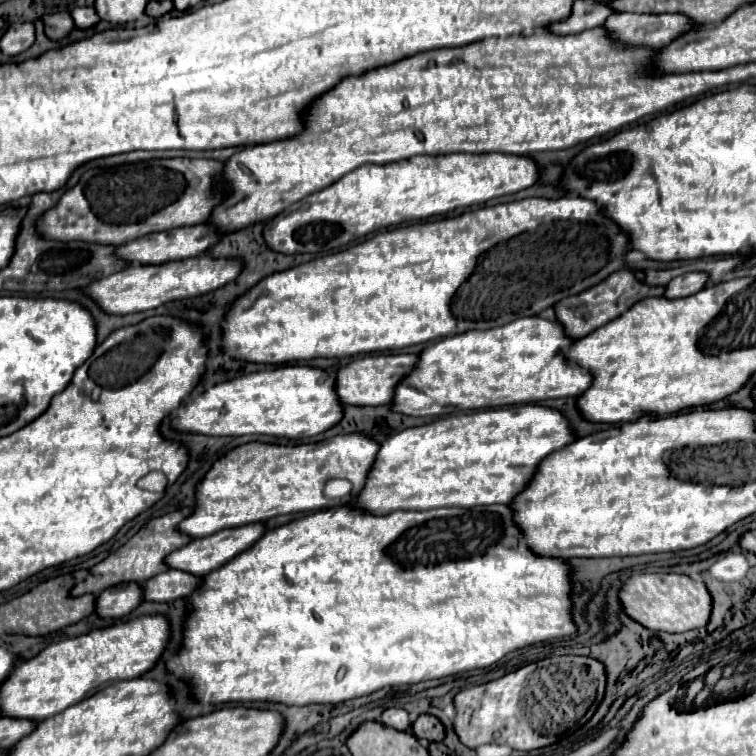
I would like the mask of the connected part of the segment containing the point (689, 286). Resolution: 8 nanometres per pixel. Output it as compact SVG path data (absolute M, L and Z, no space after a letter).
M690 272L690 274L682 274L676 276L672 282L668 282L666 286L666 298L684 298L690 294L696 294L698 290L702 290L708 282L708 274L706 272Z

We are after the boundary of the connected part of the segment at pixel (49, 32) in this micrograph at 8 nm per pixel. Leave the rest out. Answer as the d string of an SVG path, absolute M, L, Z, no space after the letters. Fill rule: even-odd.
M68 12L44 14L42 22L44 22L44 28L46 28L46 36L52 38L52 40L58 40L58 38L66 36L74 28L74 22L72 22Z

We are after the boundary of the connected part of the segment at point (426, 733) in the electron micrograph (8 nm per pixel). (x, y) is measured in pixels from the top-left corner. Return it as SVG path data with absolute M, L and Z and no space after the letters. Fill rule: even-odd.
M424 714L418 720L414 720L412 732L414 732L416 738L428 740L428 742L440 742L440 740L446 738L446 730L444 730L442 722L436 716L430 716L430 714Z

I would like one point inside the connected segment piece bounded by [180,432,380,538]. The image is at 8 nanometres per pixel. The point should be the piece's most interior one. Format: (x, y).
(256, 481)

